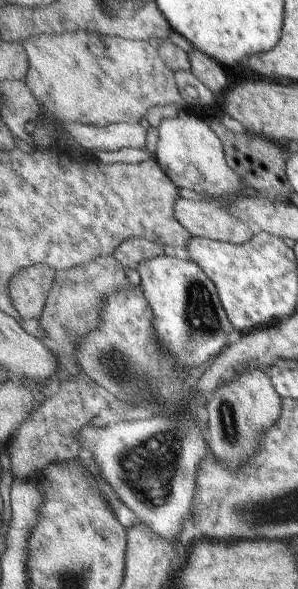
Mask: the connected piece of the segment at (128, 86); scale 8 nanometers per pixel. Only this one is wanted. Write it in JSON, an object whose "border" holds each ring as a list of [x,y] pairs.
{"border":[[[77,31],[62,35],[33,36],[23,43],[32,64],[31,73],[26,80],[29,88],[43,105],[47,105],[50,114],[63,121],[95,123],[101,127],[124,122],[139,125],[141,119],[147,117],[147,113],[155,107],[175,105],[182,111],[189,106],[179,88],[178,75],[163,61],[157,42],[131,41],[118,36]]]}

